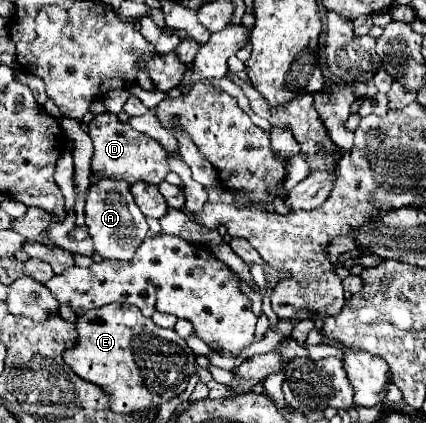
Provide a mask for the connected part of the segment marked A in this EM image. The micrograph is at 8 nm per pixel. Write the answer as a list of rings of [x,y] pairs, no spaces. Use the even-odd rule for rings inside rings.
[[[100,176],[86,192],[86,226],[94,240],[96,254],[108,260],[130,260],[148,234],[148,224],[140,208],[134,204],[130,186],[124,180]]]

